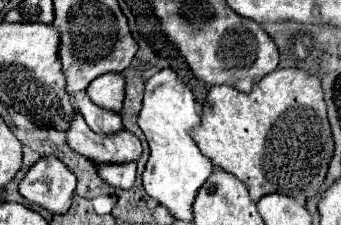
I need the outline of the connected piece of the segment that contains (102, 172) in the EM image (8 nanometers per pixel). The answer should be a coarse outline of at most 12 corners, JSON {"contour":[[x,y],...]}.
{"contour":[[136,162],[98,164],[98,176],[114,188],[132,188]]}

